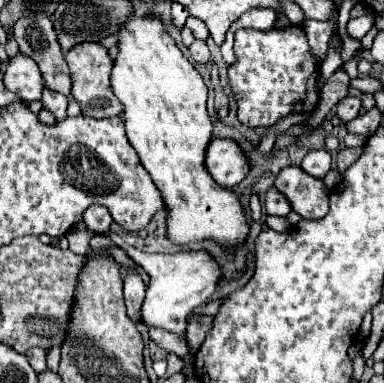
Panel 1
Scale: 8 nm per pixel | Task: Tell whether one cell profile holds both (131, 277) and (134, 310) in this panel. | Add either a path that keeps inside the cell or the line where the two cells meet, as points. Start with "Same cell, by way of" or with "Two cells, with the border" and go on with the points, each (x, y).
Same cell, by way of (132, 294)

